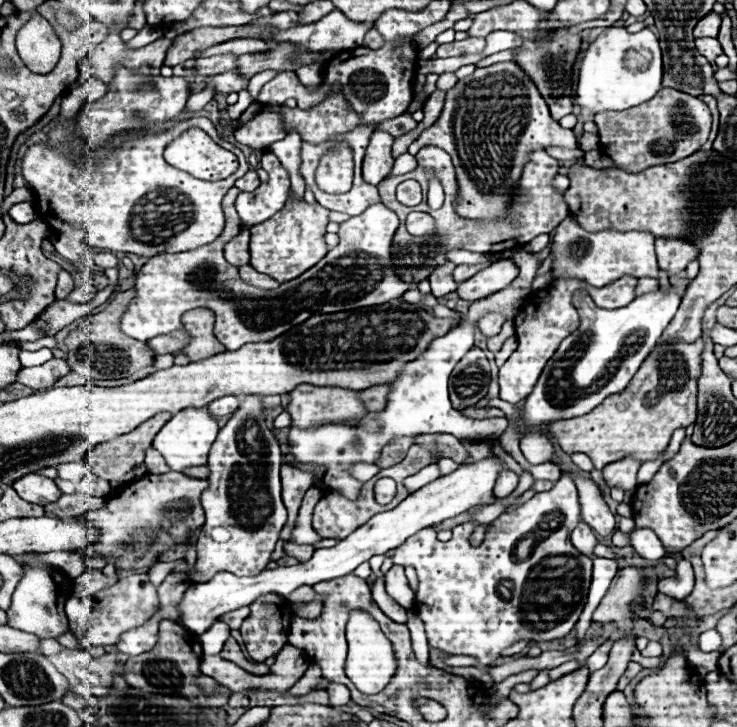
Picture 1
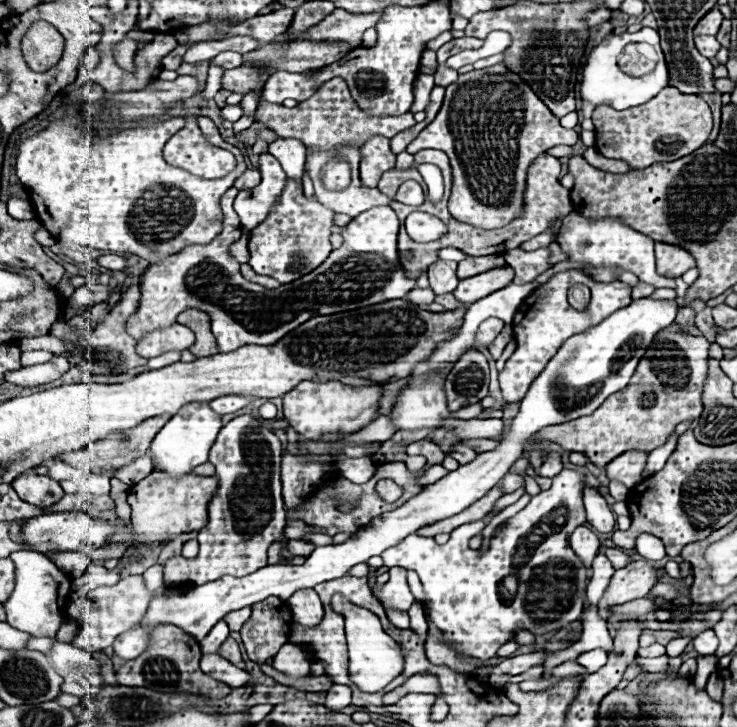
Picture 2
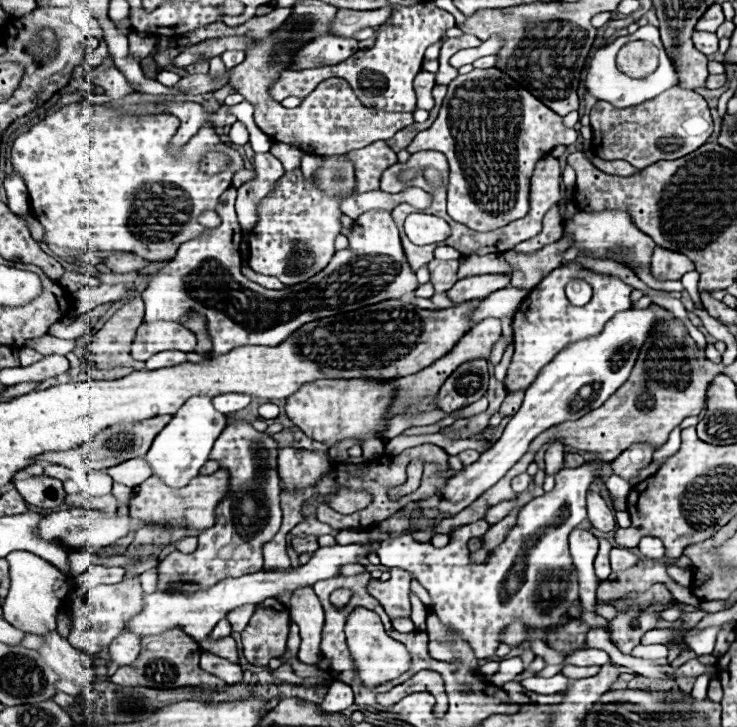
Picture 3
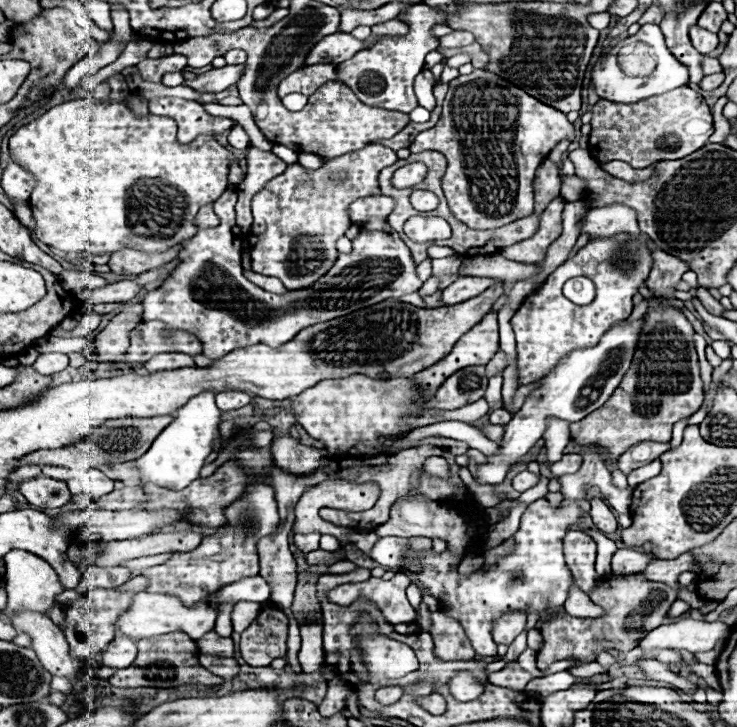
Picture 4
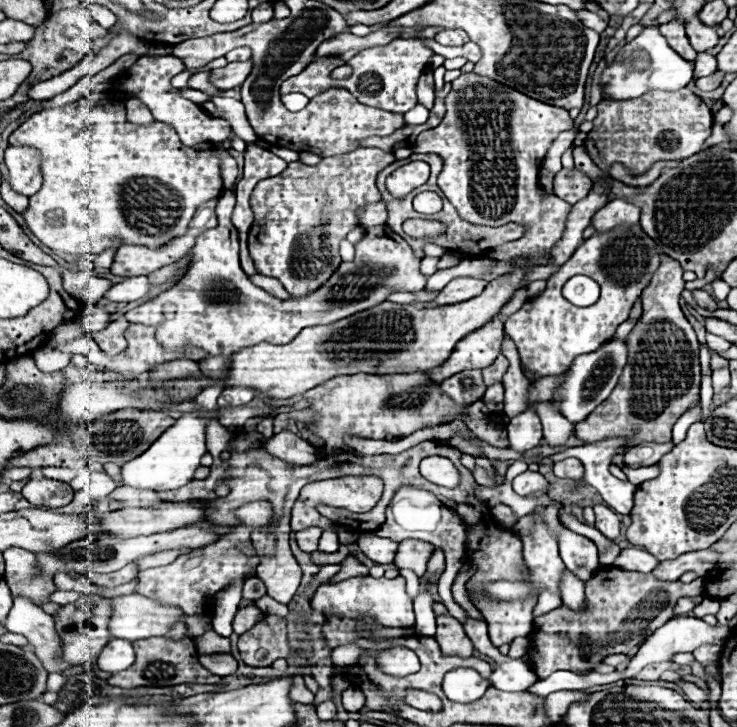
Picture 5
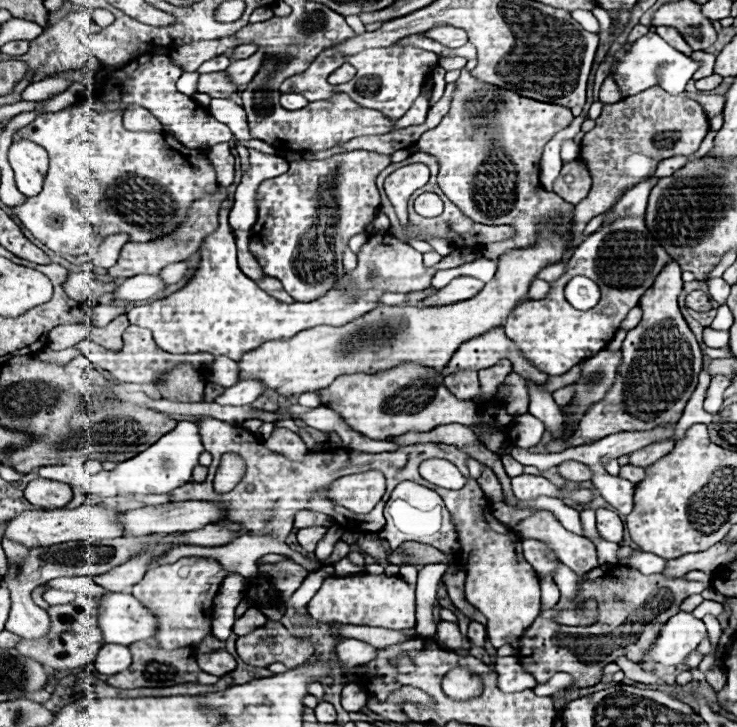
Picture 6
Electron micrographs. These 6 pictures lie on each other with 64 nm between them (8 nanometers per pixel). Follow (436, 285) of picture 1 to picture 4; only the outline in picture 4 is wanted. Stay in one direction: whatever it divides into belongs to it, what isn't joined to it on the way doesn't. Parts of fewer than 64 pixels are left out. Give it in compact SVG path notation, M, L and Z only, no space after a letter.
M462 256L432 260L432 274L440 278L440 290L444 290L450 282L454 282L454 278L458 278L460 264L462 264Z

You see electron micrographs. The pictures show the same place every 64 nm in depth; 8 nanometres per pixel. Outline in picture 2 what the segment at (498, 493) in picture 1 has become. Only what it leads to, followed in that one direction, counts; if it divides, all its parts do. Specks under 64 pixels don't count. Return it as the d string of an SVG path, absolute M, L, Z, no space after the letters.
M506 474L506 476L500 480L500 488L502 488L502 492L506 492L506 494L518 490L522 484L524 484L524 478L522 478L522 476L516 476L516 474Z

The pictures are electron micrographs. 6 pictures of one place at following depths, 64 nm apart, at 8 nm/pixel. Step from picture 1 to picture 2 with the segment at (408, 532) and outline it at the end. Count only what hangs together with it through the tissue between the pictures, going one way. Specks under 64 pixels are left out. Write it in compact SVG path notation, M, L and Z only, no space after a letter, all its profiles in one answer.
M640 298L626 306L624 310L616 310L614 314L606 316L602 322L598 322L598 326L584 330L584 334L574 334L574 338L568 338L560 346L558 354L532 382L528 394L520 402L518 416L512 420L510 432L500 440L500 446L496 450L482 452L472 462L462 464L456 470L448 472L438 482L428 484L418 496L410 498L400 508L386 512L380 518L372 518L368 526L356 530L356 534L350 536L346 542L334 546L318 546L300 566L270 564L242 578L222 576L214 582L208 582L206 586L194 586L180 594L154 596L140 626L156 628L158 624L174 624L184 632L194 634L194 638L202 640L212 630L212 626L232 610L252 606L268 596L288 600L296 590L314 588L320 582L342 578L344 574L350 572L352 566L366 562L370 556L382 554L382 550L402 542L402 538L418 532L420 528L460 514L462 510L478 502L482 496L486 496L500 482L500 478L510 470L510 466L522 456L522 450L532 438L532 434L540 432L544 426L562 424L586 416L592 410L596 410L610 394L626 388L638 362L642 360L644 352L648 350L656 334L674 322L676 310L678 310L676 300Z

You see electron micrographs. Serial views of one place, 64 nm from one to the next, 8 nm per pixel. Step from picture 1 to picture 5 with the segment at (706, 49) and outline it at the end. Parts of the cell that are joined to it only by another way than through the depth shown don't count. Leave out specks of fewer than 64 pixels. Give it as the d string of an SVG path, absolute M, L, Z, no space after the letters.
M694 16L694 18L686 24L686 34L688 34L690 44L692 44L692 48L694 48L696 52L708 52L710 48L714 48L714 46L718 44L718 34L716 34L710 26L702 24L702 22L698 20L698 16Z

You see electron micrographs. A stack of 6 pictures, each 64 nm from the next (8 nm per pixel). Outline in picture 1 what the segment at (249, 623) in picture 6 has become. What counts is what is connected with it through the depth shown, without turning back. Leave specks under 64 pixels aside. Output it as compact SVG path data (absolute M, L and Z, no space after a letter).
M242 606L242 610L232 610L230 614L224 614L220 620L224 620L226 624L230 624L230 628L240 628L240 624L244 622L244 618L250 614L248 608Z

